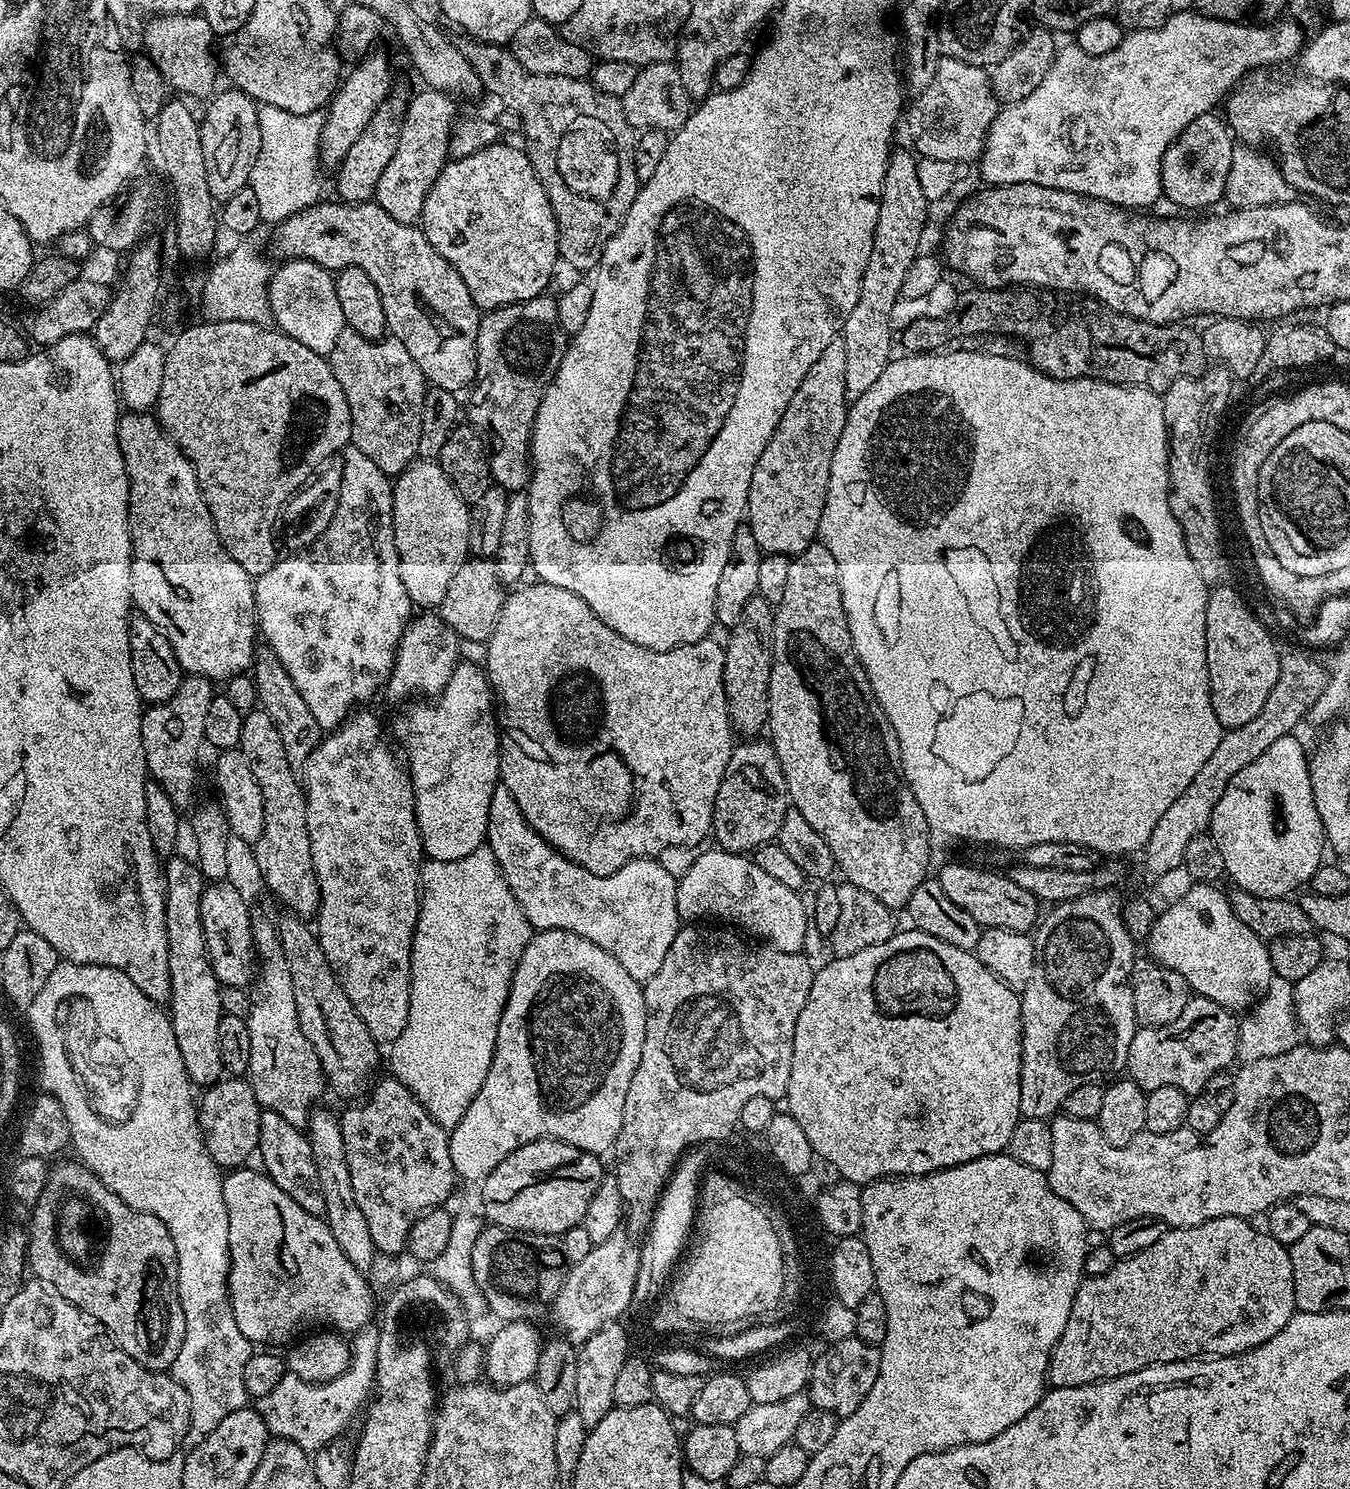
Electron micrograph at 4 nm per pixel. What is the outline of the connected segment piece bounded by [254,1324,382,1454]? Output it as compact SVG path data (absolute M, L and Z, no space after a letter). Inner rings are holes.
M371 1324L362 1327L350 1340L351 1363L347 1370L329 1383L307 1383L293 1372L287 1371L281 1382L258 1401L256 1411L266 1419L268 1431L279 1439L294 1441L305 1452L323 1451L354 1414L367 1403L370 1390L375 1387L377 1356L380 1353L381 1327Z

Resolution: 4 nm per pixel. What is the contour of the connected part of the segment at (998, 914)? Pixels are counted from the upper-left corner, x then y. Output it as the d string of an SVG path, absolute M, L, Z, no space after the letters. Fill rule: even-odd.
M944 864L940 873L935 873L934 879L961 910L966 910L966 914L980 924L981 929L1001 928L1031 933L1037 927L1041 905L1036 896L1030 890L1022 890L1022 886L1006 874L1000 873L999 876L996 872L975 868L972 864Z

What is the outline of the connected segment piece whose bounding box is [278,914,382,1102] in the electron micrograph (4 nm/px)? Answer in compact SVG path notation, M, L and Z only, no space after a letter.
M284 914L280 924L278 920L280 945L290 970L290 982L294 982L298 1022L314 1046L314 1054L318 1054L327 1087L352 1102L363 1097L377 1079L376 1067L380 1064L382 1048L370 1030L366 1030L366 1022L358 1018L350 998L346 998L338 978L332 973L332 968L326 962L326 954L320 948L320 937L304 924L307 923L295 914Z

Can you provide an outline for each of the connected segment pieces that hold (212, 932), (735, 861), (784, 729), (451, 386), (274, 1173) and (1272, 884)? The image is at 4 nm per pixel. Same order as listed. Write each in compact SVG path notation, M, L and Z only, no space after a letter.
M232 882L209 883L200 895L200 921L212 973L223 987L244 988L249 983L248 952L250 956L252 921L243 894Z
M715 850L716 852L703 852L701 851L696 857L696 861L690 866L690 870L686 870L686 874L679 877L676 889L678 890L678 914L681 921L692 922L695 916L717 916L717 921L728 922L724 920L732 919L734 923L741 924L745 928L745 933L753 932L753 937L759 938L761 941L767 942L771 947L782 950L783 952L804 952L806 946L804 943L808 940L808 932L810 934L810 912L804 904L800 901L802 898L800 892L790 890L790 886L782 886L782 882L778 882L778 878L774 878L761 864L757 864L755 859L749 858L747 855L732 855L731 852L725 852L723 850Z
M814 542L791 557L786 598L774 615L767 731L772 732L770 741L785 774L791 807L797 808L802 818L822 834L847 883L866 890L866 894L874 894L887 908L903 909L914 890L929 879L930 829L918 798L914 798L904 780L900 744L894 730L874 698L866 670L852 649L838 582L838 562L834 562L834 554L824 544Z
M375 202L335 203L311 204L306 210L275 225L272 248L281 256L279 259L284 262L309 260L329 270L366 270L374 286L378 286L378 294L382 294L382 310L386 310L388 332L400 340L402 346L406 346L410 358L414 358L425 380L433 388L463 393L476 378L476 343L482 312L477 308L474 298L470 298L470 290L466 290L462 274L458 274L458 270L454 270L454 266L450 266L450 262L446 262L446 258L442 258L434 246L430 246L424 237L423 227L403 224L390 218L390 214Z
M269 1110L260 1113L260 1142L259 1145L265 1158L264 1172L277 1184L281 1190L302 1210L311 1216L323 1217L326 1210L326 1198L322 1190L322 1182L318 1178L318 1166L314 1162L312 1147L307 1135L301 1129L294 1127L277 1112Z
M1295 735L1283 736L1282 738L1278 738L1278 742L1274 742L1268 749L1266 749L1266 754L1258 754L1258 758L1254 758L1254 762L1250 762L1250 766L1246 766L1242 770L1238 770L1238 774L1234 774L1234 778L1230 778L1230 786L1226 786L1226 790L1222 794L1222 798L1218 798L1218 806L1214 806L1214 814L1212 815L1212 822L1210 825L1210 834L1214 838L1214 842L1218 842L1218 850L1222 850L1222 862L1224 863L1224 870L1227 876L1227 879L1232 879L1231 882L1235 887L1241 888L1242 890L1246 890L1250 894L1258 894L1259 896L1283 896L1287 897L1289 895L1288 892L1291 888L1296 888L1299 884L1307 885L1309 881L1311 881L1313 874L1318 870L1320 865L1322 865L1322 861L1325 859L1324 852L1326 853L1326 841L1324 838L1324 827L1322 826L1322 822L1318 818L1318 806L1314 806L1314 790L1312 789L1312 783L1310 782L1310 770L1308 769L1310 763L1309 753L1306 751L1304 753L1304 744L1300 740L1296 740L1297 737Z

